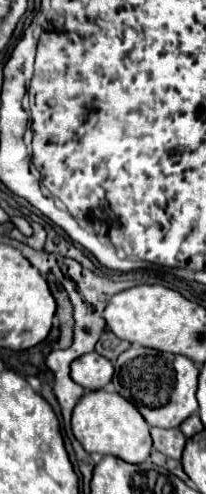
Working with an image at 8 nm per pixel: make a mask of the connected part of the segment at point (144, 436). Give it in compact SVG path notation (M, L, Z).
M107 390L85 392L85 398L81 398L81 402L73 410L71 426L75 438L83 444L83 448L89 454L93 452L111 454L131 464L141 464L151 454L149 424L145 422L145 418L141 418L139 410L117 392L107 392Z

